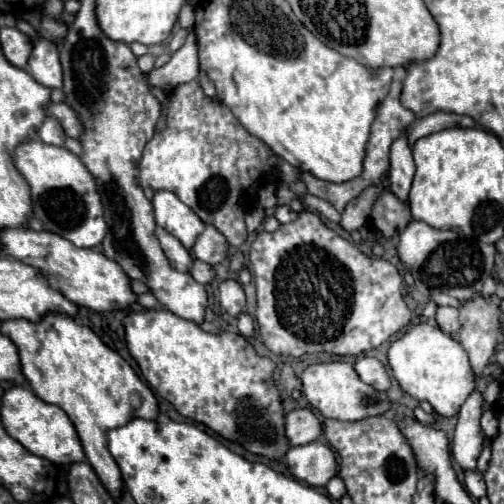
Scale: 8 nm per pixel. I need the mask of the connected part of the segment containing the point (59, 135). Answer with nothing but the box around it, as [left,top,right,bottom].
[38,118,66,146]

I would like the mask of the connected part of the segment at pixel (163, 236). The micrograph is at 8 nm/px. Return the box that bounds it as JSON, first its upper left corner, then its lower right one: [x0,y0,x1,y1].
[156,226,192,272]

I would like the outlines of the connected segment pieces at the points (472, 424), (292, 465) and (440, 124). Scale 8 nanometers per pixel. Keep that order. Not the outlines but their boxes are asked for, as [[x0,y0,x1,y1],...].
[[452,392,482,470],[283,442,336,486],[410,112,476,144]]

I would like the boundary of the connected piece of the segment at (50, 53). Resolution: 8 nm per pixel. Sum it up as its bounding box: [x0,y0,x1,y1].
[28,38,62,88]

